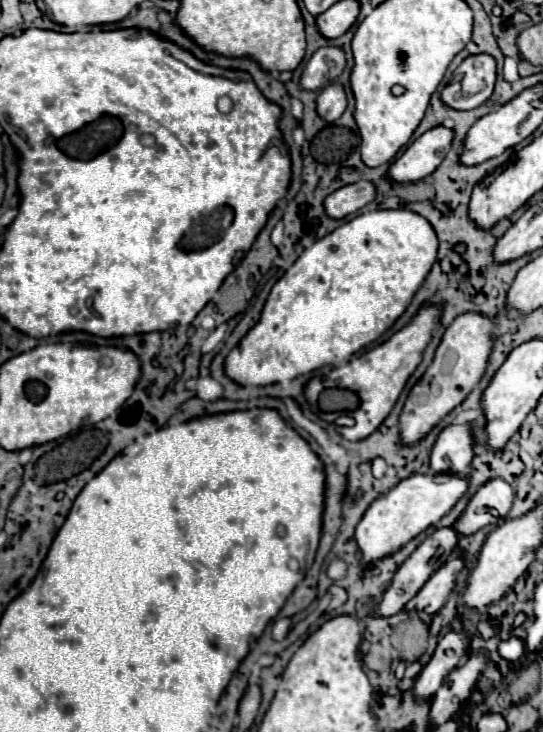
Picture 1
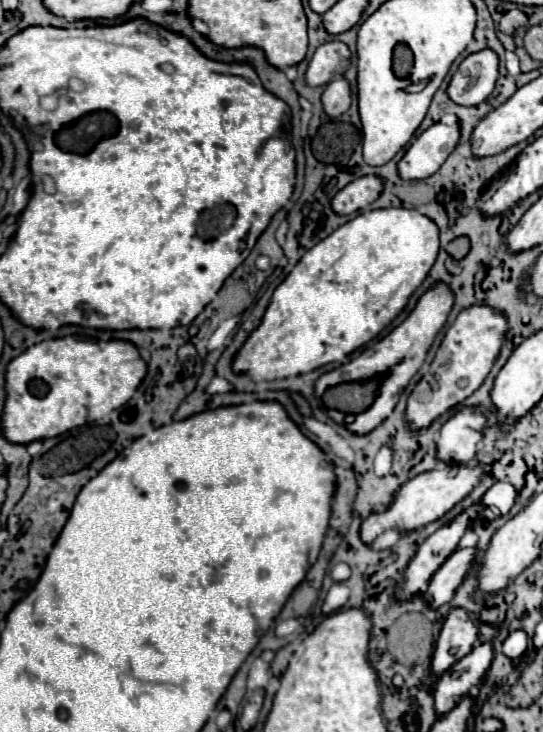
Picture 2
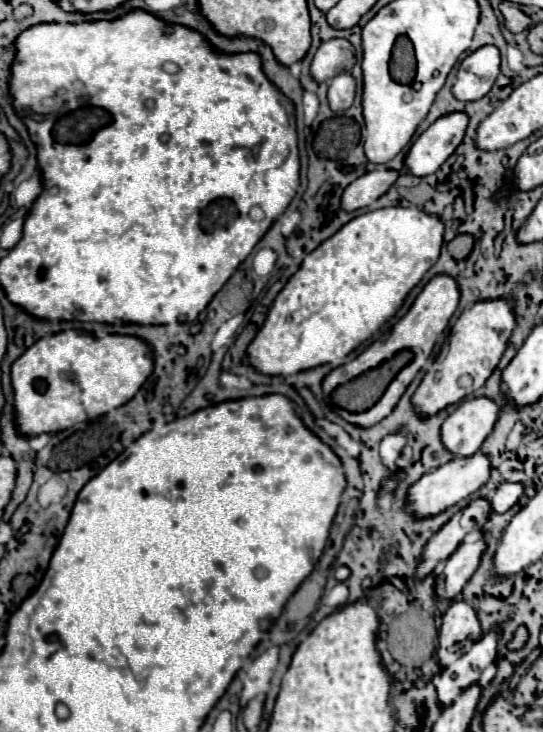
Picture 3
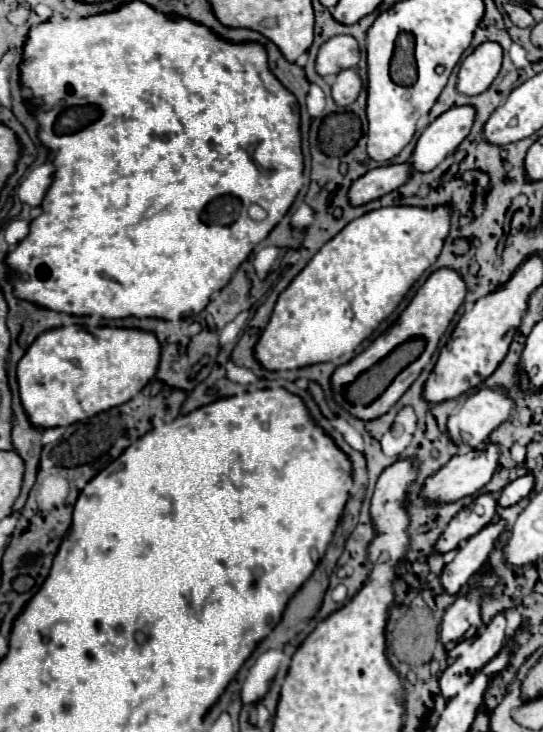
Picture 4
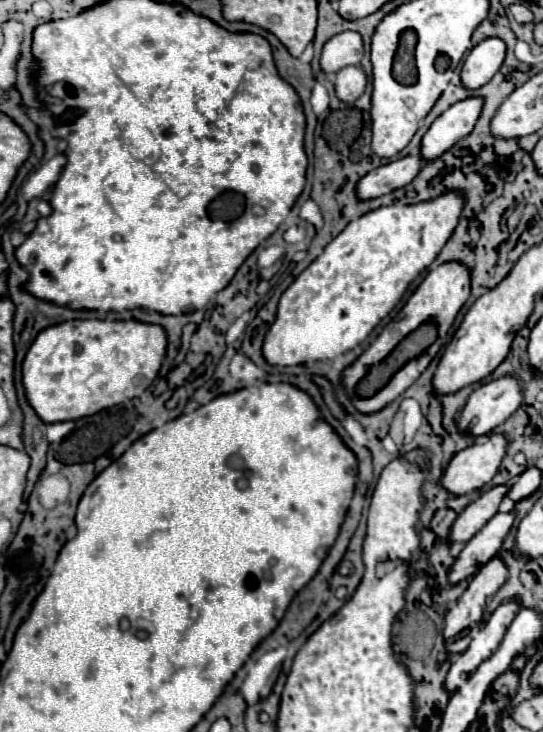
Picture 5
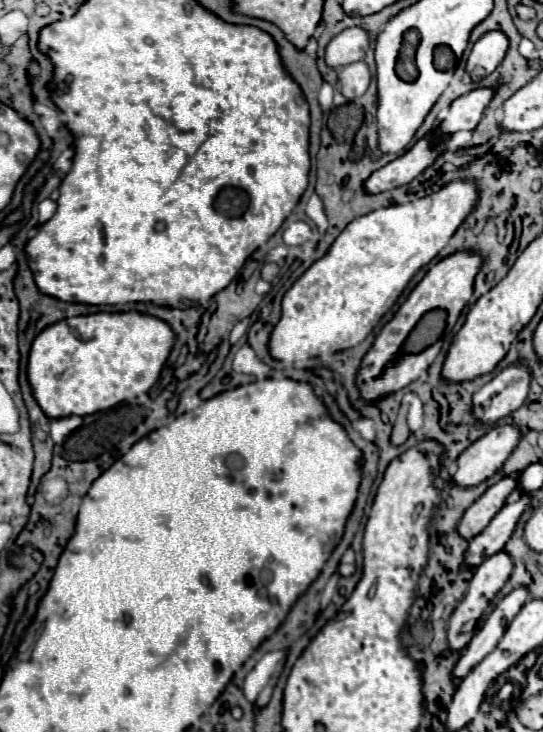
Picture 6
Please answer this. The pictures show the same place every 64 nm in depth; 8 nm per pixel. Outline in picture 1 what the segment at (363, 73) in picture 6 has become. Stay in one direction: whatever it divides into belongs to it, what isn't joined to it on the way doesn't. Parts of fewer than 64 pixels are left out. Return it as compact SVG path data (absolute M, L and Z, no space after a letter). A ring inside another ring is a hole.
M330 84L326 86L320 94L318 94L318 112L324 120L334 122L336 118L340 118L348 106L348 98L344 92L342 84Z

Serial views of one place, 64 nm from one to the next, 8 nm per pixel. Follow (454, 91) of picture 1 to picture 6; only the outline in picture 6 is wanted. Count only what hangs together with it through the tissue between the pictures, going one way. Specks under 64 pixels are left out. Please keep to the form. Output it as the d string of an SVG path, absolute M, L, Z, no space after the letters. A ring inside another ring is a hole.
M490 30L486 32L472 48L468 56L466 70L472 76L472 80L480 80L494 72L494 68L502 62L508 50L508 36L502 30Z

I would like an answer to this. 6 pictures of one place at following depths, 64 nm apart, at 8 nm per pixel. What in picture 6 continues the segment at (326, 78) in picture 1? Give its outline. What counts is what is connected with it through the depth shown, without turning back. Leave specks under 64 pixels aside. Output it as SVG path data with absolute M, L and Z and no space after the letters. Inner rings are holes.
M346 28L326 46L326 64L332 68L340 68L356 60L364 60L368 46L370 38L364 28Z

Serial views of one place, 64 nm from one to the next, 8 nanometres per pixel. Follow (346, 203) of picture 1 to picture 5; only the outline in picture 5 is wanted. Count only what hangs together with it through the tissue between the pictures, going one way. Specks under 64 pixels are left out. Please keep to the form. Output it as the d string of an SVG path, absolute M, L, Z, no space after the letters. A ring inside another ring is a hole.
M420 152L408 154L394 162L388 162L384 166L368 172L368 176L364 176L360 180L360 184L356 186L356 192L358 192L360 200L370 200L370 198L378 198L388 192L394 192L396 188L410 184L416 178L416 174L420 172L422 164L424 164L424 158Z

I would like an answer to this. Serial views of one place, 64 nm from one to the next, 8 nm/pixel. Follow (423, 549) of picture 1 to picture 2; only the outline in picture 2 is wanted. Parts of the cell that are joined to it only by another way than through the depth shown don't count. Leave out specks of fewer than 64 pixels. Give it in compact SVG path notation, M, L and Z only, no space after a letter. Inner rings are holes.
M460 514L438 528L432 536L424 540L424 544L418 548L416 556L410 560L408 568L404 570L404 588L396 592L398 600L404 600L416 592L424 592L432 574L446 562L446 558L456 550L458 542L462 538L460 532Z

